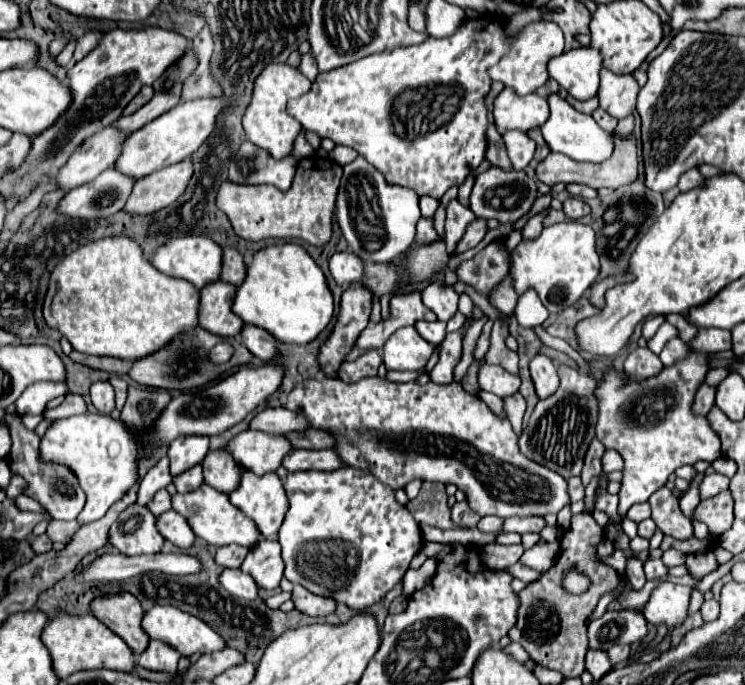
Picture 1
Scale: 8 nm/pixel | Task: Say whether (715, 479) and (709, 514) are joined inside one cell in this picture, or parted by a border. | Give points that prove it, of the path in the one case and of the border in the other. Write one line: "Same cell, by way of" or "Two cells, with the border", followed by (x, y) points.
Two cells, with the border (701, 501), (707, 500), (708, 498), (712, 498), (712, 496), (716, 496), (716, 494), (720, 494), (720, 492), (724, 492), (724, 490), (729, 489)

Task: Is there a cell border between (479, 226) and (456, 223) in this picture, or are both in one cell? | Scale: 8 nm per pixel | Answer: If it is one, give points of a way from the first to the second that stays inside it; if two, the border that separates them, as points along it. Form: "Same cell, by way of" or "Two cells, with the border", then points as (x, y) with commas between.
Two cells, with the border (457, 253), (456, 248), (458, 242), (464, 237), (464, 234), (466, 233), (466, 228), (477, 218)

